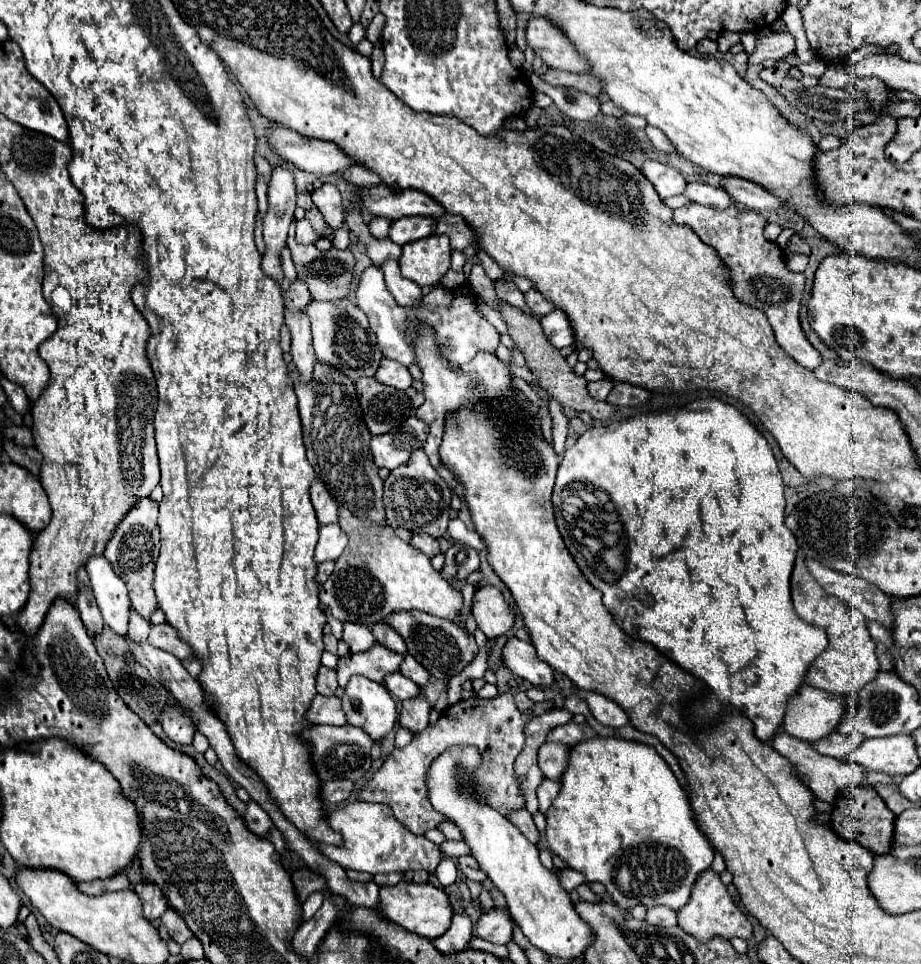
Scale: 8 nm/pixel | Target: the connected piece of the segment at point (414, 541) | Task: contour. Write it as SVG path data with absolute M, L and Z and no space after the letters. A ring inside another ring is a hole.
M411 533L409 543L411 543L415 549L423 551L427 557L435 557L435 555L439 553L439 541L437 541L435 537L427 535L427 533Z

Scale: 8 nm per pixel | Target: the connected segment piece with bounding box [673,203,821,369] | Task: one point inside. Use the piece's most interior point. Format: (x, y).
(760, 276)

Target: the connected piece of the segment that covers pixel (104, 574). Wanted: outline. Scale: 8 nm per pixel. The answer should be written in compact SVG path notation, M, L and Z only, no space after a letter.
M91 557L87 561L87 573L91 577L93 595L97 599L105 625L119 637L125 637L131 609L131 599L127 595L125 583L115 575L105 557Z

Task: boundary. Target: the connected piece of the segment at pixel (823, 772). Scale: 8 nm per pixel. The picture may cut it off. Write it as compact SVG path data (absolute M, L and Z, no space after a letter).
M779 731L773 739L773 747L787 759L791 759L791 763L797 767L799 771L799 777L803 779L803 783L813 791L813 795L819 799L819 801L825 801L825 803L835 803L837 799L837 793L843 789L843 787L859 787L859 785L867 785L867 771L849 761L849 759L835 759L835 757L827 757L827 755L821 755L813 749L813 743L811 741L801 741L785 731Z

